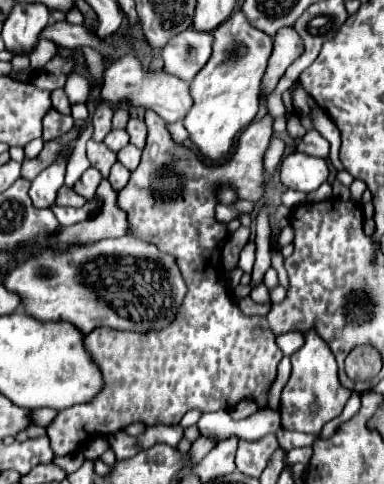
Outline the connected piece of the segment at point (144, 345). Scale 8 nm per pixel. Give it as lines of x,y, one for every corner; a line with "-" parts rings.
145,113
147,125
147,143
141,155
139,167
131,173
129,183
117,193
117,203
127,211
131,235
141,237
143,241
155,241
161,245
165,253
173,253
177,257
177,265
181,265
181,273
185,275
189,293
181,305
181,315
169,329
149,331
149,333
133,333
133,331
115,331
115,329
93,329
85,337
85,347
93,353
93,359
101,365
101,373
105,377
105,389
89,403
73,405
69,409
59,411
55,421
47,427
47,435
51,439
53,453
69,455
79,449
83,439
93,433
109,435
125,429
129,423
143,421
145,425
177,425
185,411
197,407
201,411
217,411
217,409
233,409
243,399
253,399
261,407
267,405
267,389
275,379
277,365
283,357
281,349
275,343
275,335
269,329
265,317
245,317
235,305
233,293
219,283
221,277
221,249
227,237
227,225
217,223
215,213
215,197
213,185
221,185
221,181
233,183
241,199
259,201
265,193
265,177
263,177
263,155
269,147
273,135
273,117
267,115
261,121
251,123
239,137
237,149
229,161
219,163
219,167
209,167
201,161
199,155
187,151
185,147
177,147
169,131
165,129
165,121
157,117
157,113

